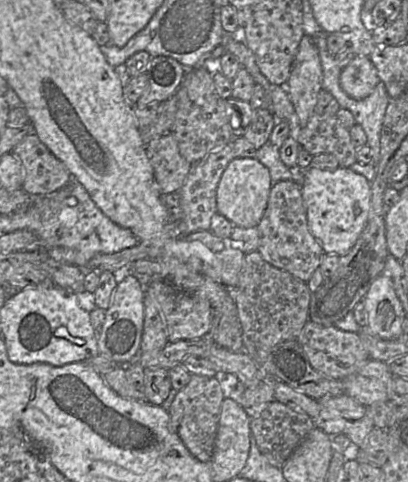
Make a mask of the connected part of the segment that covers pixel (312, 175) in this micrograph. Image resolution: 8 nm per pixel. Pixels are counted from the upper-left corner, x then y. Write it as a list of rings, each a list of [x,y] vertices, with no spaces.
[[[338,166],[329,170],[309,167],[304,170],[301,193],[309,230],[324,253],[346,255],[366,226],[371,209],[371,183],[351,168]]]

